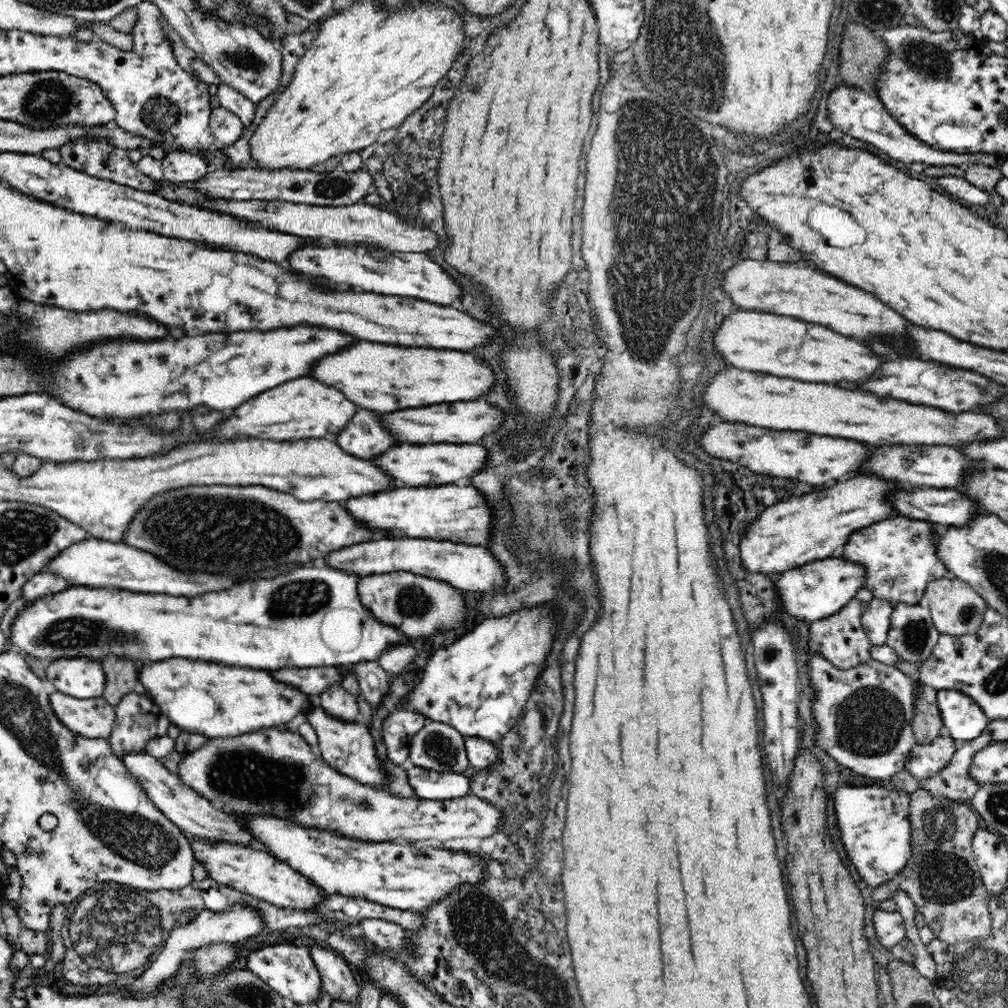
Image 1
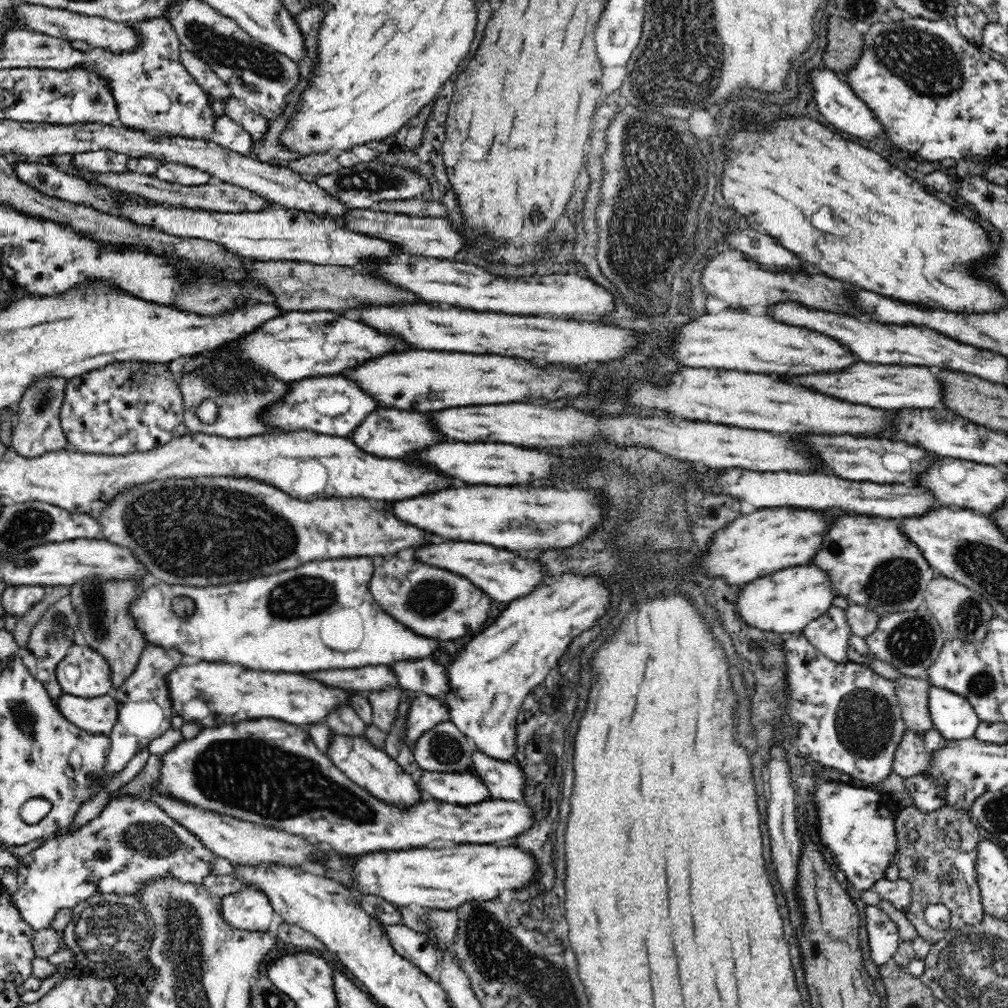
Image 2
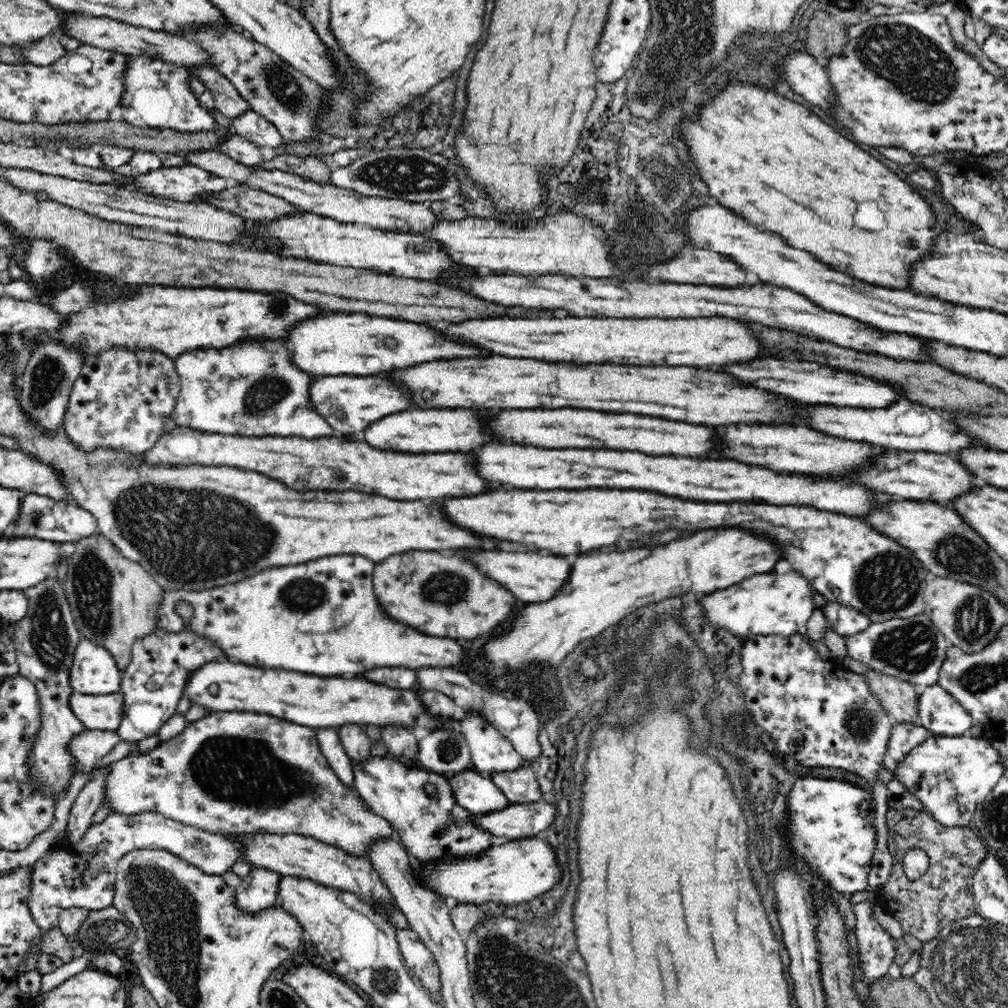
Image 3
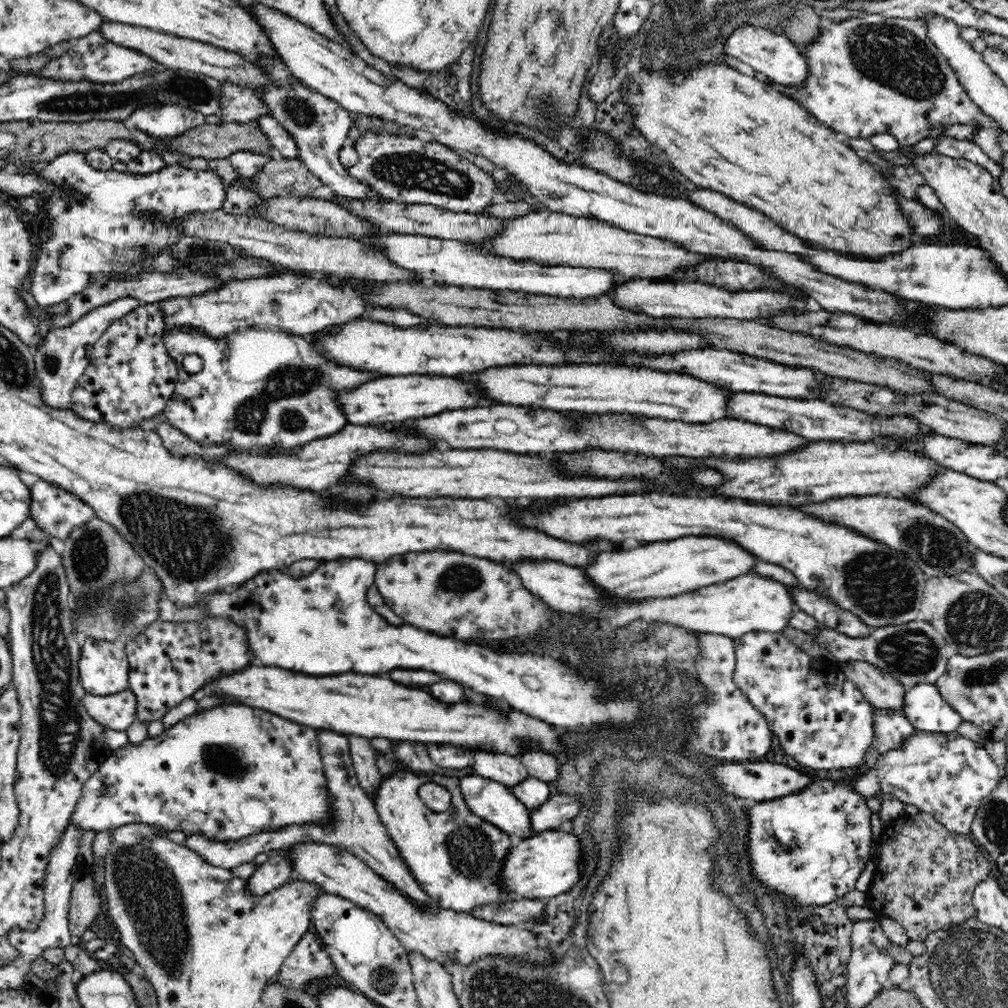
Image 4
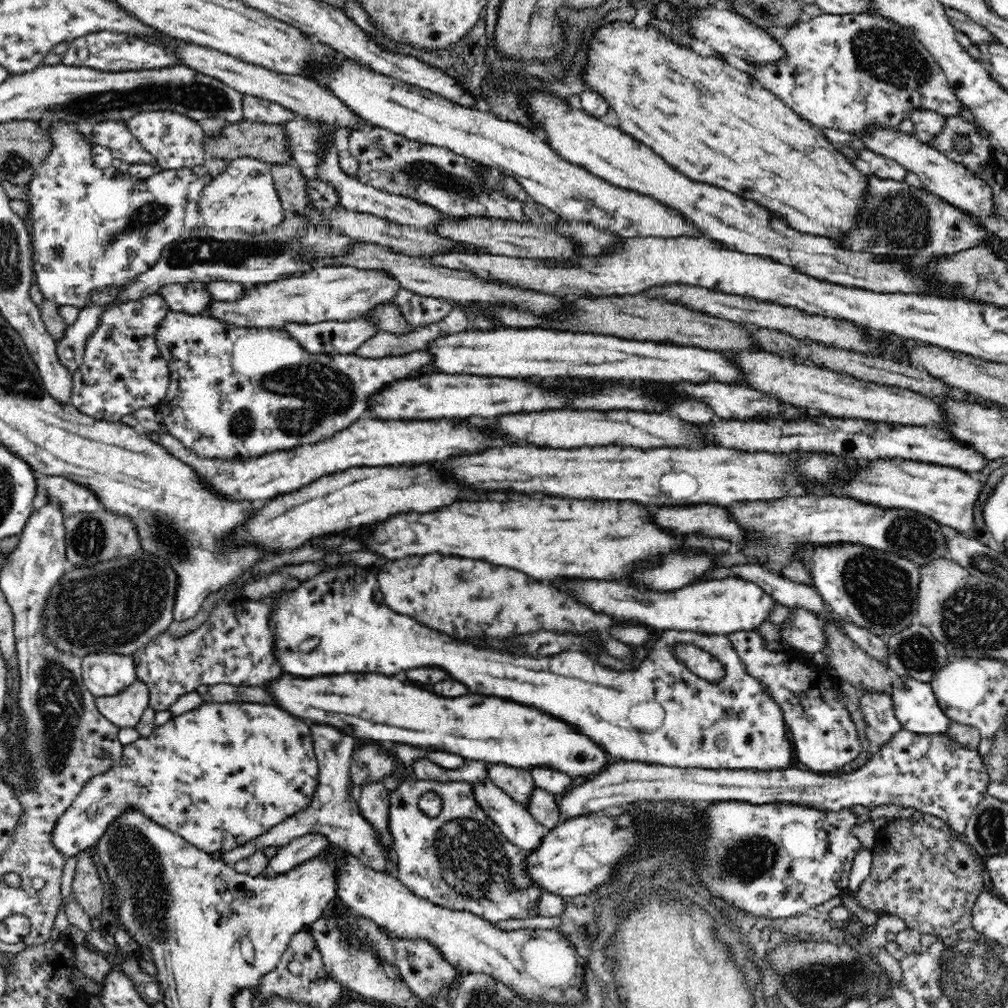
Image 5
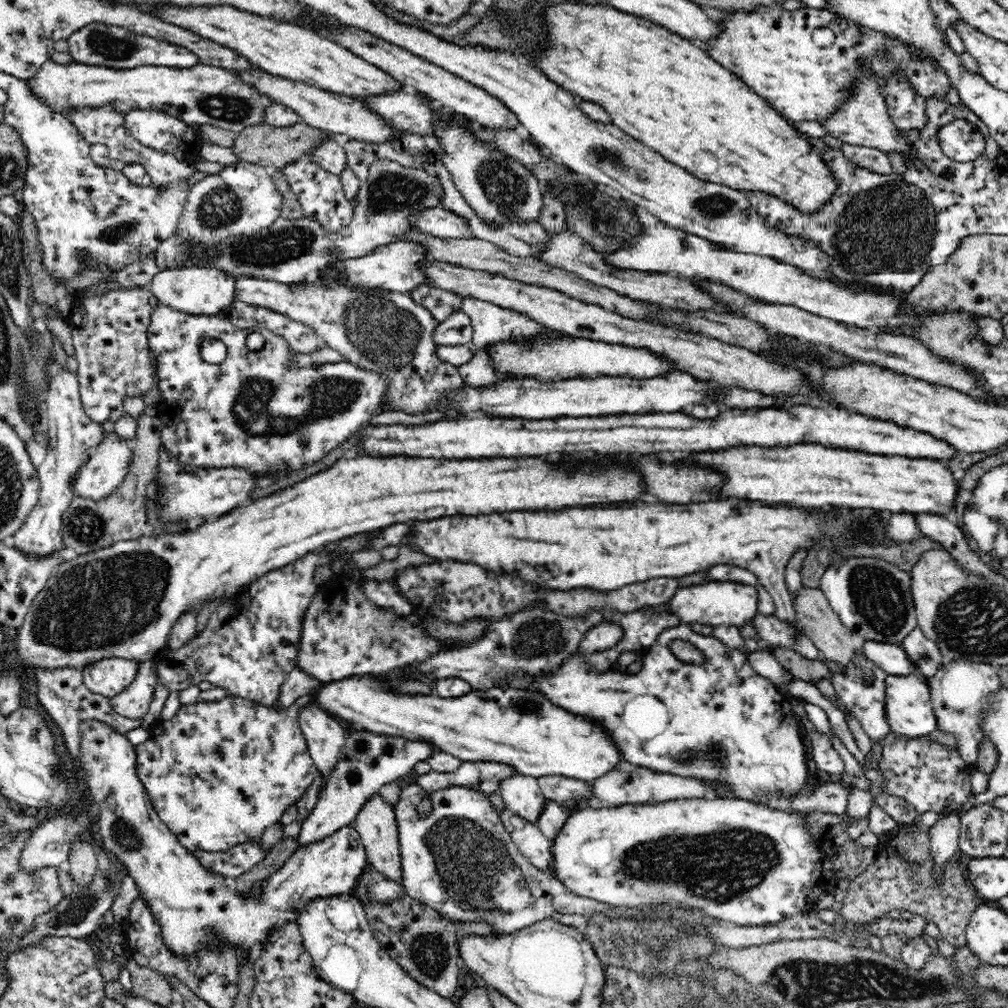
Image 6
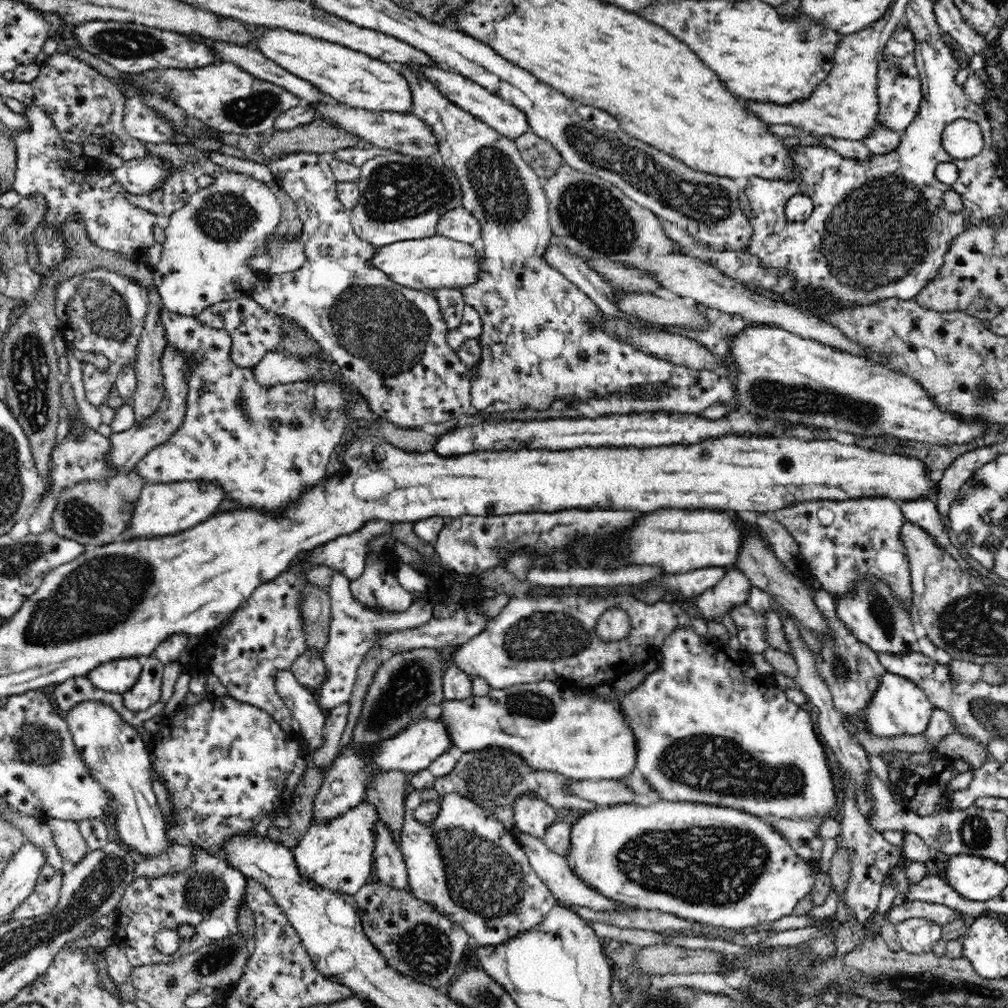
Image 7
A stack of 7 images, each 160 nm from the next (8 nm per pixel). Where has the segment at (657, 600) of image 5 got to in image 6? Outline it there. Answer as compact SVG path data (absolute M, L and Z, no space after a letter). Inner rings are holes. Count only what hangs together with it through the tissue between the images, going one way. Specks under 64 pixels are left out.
M706 581L699 585L680 587L672 600L663 606L669 612L677 613L682 622L698 621L700 624L714 626L741 627L758 612L758 591L750 584L734 581Z

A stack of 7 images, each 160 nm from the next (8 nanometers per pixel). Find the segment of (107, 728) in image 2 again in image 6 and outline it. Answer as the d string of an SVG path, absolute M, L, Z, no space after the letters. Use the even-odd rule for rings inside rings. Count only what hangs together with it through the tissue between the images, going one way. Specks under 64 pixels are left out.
M141 661L133 683L113 696L113 709L130 720L143 717L148 712L150 702L154 698L154 688L159 680L156 661Z

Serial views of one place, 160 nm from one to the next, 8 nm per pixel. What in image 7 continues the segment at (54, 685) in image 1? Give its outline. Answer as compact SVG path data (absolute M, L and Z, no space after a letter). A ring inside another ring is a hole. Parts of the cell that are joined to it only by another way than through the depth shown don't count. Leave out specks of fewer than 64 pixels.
M125 658L100 663L93 671L87 674L87 678L104 692L124 694L137 683L142 672L142 664L137 658Z

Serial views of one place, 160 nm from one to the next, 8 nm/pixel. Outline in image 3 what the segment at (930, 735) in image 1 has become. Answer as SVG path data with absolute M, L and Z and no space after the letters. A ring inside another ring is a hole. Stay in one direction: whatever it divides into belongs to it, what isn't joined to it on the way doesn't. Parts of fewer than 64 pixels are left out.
M869 669L864 677L872 693L880 699L886 713L895 723L918 724L917 713L920 688L895 676L888 676Z

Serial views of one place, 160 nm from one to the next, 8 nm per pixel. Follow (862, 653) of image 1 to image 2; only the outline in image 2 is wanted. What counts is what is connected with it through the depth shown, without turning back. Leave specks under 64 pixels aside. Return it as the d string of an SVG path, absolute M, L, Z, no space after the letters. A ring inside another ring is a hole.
M832 605L803 628L803 634L810 644L830 660L842 664L849 661L848 640L853 635L843 613L844 609Z

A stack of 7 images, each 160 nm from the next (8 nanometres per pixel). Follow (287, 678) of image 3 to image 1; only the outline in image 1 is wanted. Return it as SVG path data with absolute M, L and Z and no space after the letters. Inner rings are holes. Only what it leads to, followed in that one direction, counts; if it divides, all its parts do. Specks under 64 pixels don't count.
M178 657L143 663L140 687L182 731L214 739L238 736L262 726L286 724L310 708L310 698L292 686L276 682L268 672L222 666L220 663Z

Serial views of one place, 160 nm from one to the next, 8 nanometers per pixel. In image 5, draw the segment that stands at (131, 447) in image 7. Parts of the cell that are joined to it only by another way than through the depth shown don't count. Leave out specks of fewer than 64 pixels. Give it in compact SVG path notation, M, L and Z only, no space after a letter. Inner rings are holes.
M61 474L58 476L46 476L42 482L37 483L37 488L46 496L50 493L54 499L61 503L61 508L65 516L76 512L94 512L102 508L100 497L96 491L88 488L80 481L74 481Z

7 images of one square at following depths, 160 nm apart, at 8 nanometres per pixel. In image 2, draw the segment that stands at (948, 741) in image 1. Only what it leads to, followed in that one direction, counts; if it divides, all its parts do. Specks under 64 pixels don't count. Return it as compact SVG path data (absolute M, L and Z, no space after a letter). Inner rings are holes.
M934 728L926 729L922 733L907 729L899 741L892 771L904 779L924 774L931 753L946 744L947 740Z

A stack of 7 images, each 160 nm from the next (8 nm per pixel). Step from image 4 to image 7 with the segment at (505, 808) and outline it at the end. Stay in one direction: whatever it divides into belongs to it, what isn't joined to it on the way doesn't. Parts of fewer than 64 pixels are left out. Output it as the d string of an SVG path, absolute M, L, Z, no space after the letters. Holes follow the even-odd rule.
M513 827L510 832L521 845L534 872L542 879L542 883L554 894L557 900L564 902L564 904L578 905L596 911L607 911L610 909L619 909L620 907L628 907L626 904L614 902L606 898L606 896L602 896L596 889L590 889L586 883L578 878L578 875L568 864L566 857L552 852L552 850L544 844L543 839L534 838L534 836L527 835L526 832L518 831L515 827Z

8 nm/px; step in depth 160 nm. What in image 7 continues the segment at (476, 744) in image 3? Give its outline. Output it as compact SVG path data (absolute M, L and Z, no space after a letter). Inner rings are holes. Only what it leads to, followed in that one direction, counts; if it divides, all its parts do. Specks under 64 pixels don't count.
M527 795L512 804L514 809L515 828L527 835L542 839L545 832L553 826L556 820L554 807L535 796Z

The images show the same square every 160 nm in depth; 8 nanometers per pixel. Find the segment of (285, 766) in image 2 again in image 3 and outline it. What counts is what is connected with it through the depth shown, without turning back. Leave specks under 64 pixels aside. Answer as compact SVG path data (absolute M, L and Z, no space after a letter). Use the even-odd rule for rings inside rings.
M208 712L200 720L191 721L183 728L182 732L176 733L170 740L162 741L146 755L137 751L129 756L110 764L110 770L104 778L104 790L106 790L106 802L110 802L115 815L138 816L146 812L158 812L166 819L174 820L176 823L186 824L187 827L194 827L204 830L210 834L222 836L246 836L258 832L266 832L267 835L300 834L320 840L326 844L332 844L354 856L363 856L367 844L375 838L391 838L392 829L384 819L376 816L367 803L360 797L357 791L350 791L335 776L334 770L330 767L328 760L323 756L318 746L317 732L306 726L290 724L286 720L278 720L274 716L266 714L254 714L254 712ZM540 799L530 803L510 803L502 812L478 814L477 824L498 838L510 840L542 836L556 820L556 809Z

